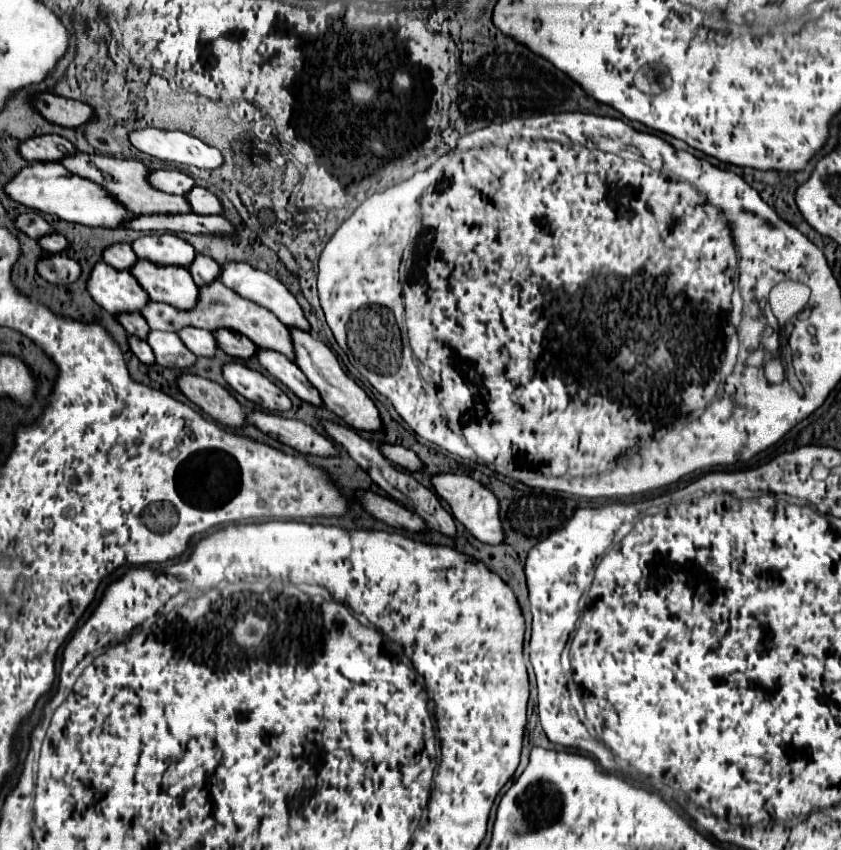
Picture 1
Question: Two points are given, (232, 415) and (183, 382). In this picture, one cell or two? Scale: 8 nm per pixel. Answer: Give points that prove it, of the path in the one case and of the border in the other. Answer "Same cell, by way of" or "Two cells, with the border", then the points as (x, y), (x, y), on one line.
Same cell, by way of (210, 408)

